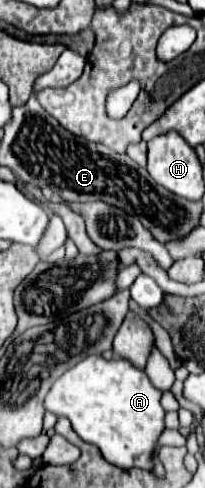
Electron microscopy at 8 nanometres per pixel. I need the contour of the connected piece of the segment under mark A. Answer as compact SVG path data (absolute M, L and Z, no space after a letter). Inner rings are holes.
M87 356L73 368L69 368L55 384L51 386L47 398L45 398L45 408L53 412L55 416L67 416L73 424L73 430L89 444L97 446L103 458L123 470L129 468L141 468L153 472L155 464L153 458L159 448L159 436L165 430L165 410L161 406L161 390L157 390L149 376L143 370L135 370L131 362L123 358L113 358L113 360L103 360L101 356Z

